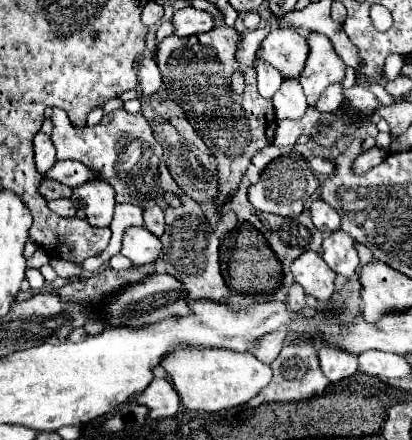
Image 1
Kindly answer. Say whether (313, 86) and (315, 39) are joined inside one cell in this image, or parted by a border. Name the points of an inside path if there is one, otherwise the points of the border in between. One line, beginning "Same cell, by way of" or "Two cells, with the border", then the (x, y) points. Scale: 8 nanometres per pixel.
Same cell, by way of (328, 64)

